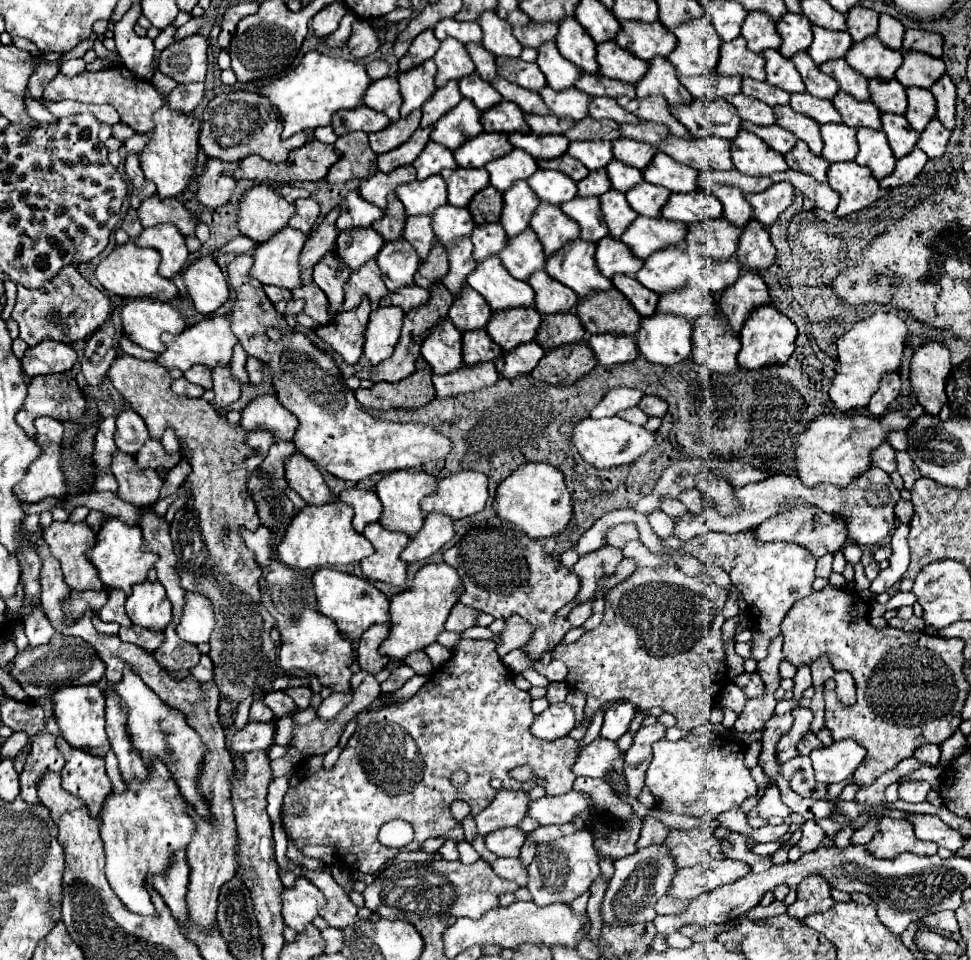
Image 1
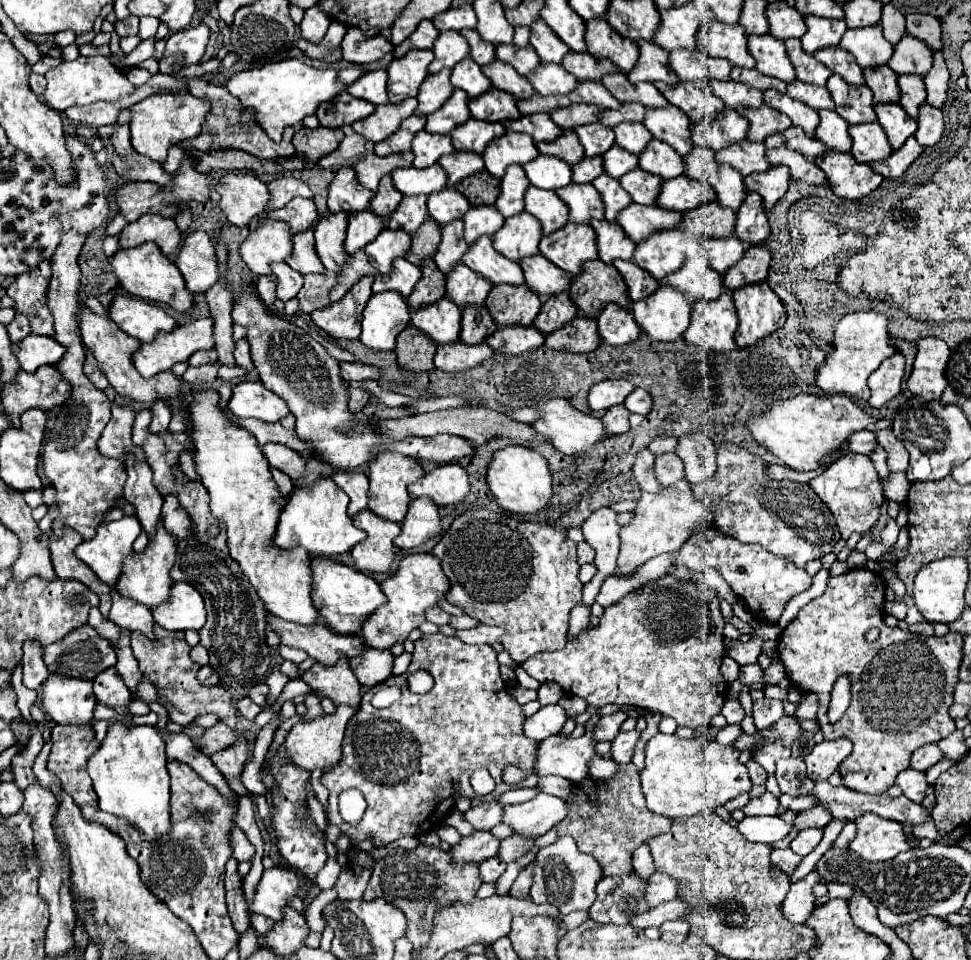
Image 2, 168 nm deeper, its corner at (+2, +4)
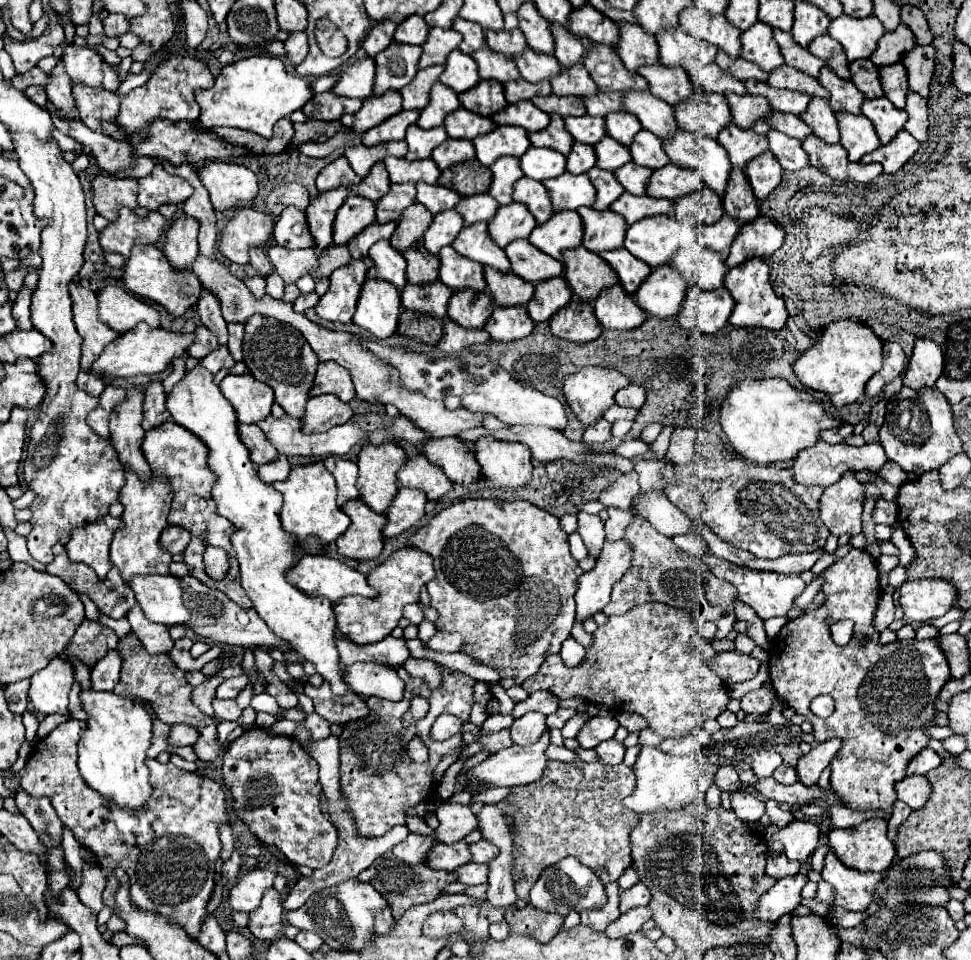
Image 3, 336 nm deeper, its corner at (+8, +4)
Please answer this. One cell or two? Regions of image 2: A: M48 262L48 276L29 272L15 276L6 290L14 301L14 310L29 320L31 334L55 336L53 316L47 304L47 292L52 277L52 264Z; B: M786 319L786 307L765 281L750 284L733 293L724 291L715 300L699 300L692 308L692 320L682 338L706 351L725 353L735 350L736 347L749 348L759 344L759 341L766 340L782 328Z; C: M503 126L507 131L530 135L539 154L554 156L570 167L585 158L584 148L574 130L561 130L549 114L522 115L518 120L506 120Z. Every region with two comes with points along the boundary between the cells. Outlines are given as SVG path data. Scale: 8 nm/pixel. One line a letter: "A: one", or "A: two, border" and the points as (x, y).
A: one
B: two, border (731, 293), (738, 321), (733, 336), (737, 346)
C: two, border (563, 131), (552, 141), (538, 141), (535, 143)

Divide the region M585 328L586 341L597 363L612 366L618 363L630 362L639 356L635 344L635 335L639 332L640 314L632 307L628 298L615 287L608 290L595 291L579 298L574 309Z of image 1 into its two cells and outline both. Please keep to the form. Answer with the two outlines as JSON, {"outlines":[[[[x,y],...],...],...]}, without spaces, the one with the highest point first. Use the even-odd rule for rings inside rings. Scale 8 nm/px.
{"outlines":[[[[615,287],[579,298],[574,312],[582,321],[586,335],[614,333],[635,336],[639,332],[640,314]]],[[[614,333],[593,334],[586,336],[586,341],[596,355],[597,363],[603,366],[630,362],[639,356],[635,336]]]]}

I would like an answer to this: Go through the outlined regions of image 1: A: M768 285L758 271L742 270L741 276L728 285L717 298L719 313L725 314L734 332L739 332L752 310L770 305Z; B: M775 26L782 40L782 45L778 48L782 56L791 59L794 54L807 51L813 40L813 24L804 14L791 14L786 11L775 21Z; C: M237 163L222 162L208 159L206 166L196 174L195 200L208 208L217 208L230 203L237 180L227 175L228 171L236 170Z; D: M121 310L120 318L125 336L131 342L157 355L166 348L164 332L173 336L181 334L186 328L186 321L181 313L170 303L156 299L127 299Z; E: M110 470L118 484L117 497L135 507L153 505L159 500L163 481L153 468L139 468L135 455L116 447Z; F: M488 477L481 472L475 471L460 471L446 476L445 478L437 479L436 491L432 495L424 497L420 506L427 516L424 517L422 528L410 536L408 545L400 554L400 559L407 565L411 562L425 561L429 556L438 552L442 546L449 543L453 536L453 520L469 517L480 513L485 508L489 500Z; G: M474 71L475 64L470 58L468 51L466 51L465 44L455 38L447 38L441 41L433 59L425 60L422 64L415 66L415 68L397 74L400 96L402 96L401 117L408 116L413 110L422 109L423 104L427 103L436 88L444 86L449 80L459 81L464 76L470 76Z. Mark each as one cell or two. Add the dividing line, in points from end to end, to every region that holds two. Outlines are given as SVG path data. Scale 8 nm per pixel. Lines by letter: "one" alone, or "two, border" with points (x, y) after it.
A: one
B: one
C: one
D: one
E: one
F: two, border (427, 514), (432, 511), (440, 511), (453, 519)
G: two, border (433, 58), (436, 66), (434, 84), (437, 87)

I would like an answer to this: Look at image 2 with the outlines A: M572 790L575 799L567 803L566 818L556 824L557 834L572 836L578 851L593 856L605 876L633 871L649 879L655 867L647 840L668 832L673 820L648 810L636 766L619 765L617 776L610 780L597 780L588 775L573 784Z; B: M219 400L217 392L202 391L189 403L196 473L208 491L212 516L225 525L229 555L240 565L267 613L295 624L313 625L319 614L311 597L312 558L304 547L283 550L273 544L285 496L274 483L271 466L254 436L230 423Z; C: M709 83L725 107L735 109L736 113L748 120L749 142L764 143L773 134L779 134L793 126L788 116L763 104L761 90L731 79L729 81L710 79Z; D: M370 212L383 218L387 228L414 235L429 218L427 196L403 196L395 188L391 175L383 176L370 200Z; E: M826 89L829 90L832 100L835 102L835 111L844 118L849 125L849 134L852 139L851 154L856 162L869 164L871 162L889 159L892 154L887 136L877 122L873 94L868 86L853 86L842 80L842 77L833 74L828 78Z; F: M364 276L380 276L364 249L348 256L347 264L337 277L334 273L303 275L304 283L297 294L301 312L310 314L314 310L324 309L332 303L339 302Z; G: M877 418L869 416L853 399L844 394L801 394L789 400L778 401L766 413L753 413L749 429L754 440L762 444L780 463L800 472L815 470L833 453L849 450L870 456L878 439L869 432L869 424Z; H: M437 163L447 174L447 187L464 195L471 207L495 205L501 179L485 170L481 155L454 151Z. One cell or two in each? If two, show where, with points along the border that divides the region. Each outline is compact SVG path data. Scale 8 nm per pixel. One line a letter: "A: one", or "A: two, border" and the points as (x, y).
A: two, border (646, 841), (631, 855), (633, 870)
B: one
C: two, border (762, 102), (759, 107), (739, 106), (734, 108)
D: two, border (403, 196), (395, 209), (386, 222)
E: two, border (876, 122), (862, 123), (849, 125)
F: two, border (337, 277), (334, 287), (329, 294), (329, 298), (333, 302)
G: two, border (867, 429), (855, 431), (847, 439), (846, 449)
H: two, border (484, 170), (482, 169), (464, 177), (455, 188)

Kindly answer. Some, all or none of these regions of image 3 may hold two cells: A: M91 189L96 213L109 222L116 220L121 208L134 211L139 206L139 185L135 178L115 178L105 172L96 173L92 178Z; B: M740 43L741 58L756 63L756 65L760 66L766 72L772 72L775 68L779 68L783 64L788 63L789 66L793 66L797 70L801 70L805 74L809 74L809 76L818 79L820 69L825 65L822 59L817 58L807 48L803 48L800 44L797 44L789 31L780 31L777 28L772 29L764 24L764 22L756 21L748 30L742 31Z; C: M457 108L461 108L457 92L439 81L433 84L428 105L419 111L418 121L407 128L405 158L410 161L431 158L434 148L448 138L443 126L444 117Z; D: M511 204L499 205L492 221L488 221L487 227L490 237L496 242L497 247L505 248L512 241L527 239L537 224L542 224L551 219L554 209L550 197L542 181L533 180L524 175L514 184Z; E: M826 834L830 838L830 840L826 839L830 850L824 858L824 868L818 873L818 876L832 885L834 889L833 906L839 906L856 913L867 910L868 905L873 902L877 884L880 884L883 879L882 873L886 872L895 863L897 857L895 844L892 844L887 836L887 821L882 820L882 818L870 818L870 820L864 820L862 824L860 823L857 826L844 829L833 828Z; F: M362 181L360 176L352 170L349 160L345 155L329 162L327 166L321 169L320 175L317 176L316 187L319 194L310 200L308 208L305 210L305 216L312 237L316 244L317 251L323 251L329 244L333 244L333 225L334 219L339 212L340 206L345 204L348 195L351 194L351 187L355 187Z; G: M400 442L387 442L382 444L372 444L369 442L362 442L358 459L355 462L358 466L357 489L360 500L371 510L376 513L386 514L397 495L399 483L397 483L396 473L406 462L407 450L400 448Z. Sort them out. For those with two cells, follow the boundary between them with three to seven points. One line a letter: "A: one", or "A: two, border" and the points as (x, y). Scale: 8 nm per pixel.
A: one
B: two, border (773, 29), (773, 39), (778, 45), (785, 62)
C: two, border (415, 124), (424, 129), (442, 125)
D: two, border (513, 201), (521, 202), (537, 223)
E: two, border (830, 847), (845, 865), (860, 871), (876, 871), (881, 873)
F: two, border (349, 190), (344, 186), (336, 186), (330, 190), (319, 192)
G: one

